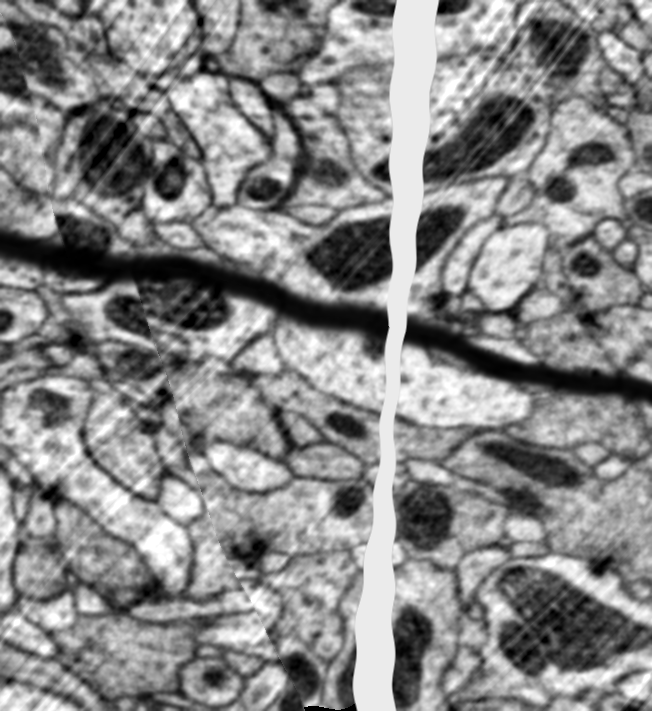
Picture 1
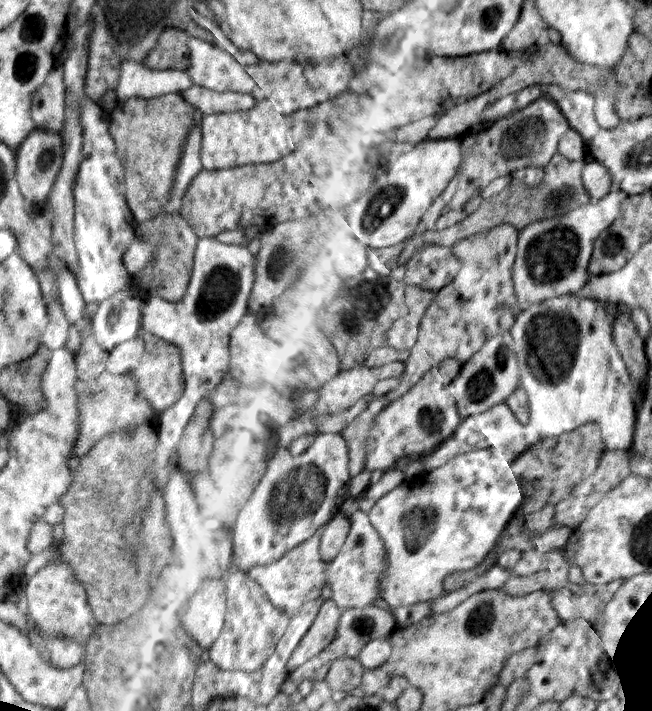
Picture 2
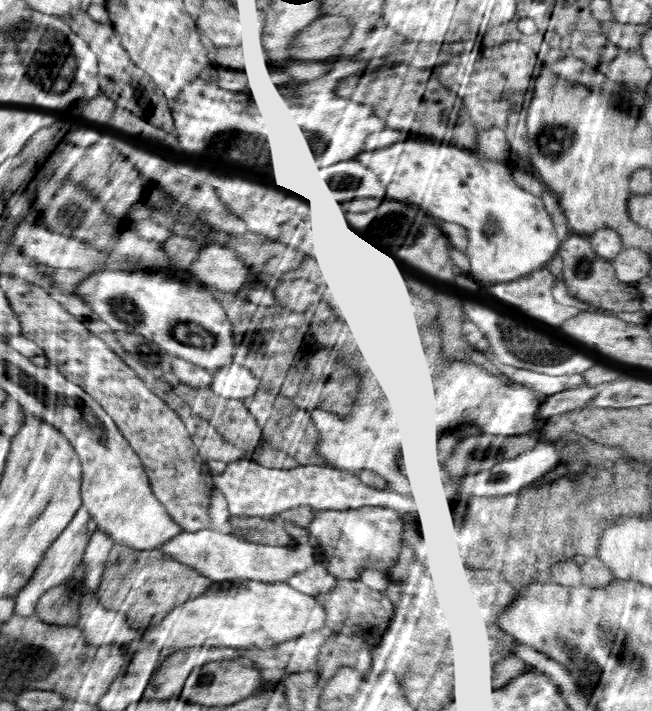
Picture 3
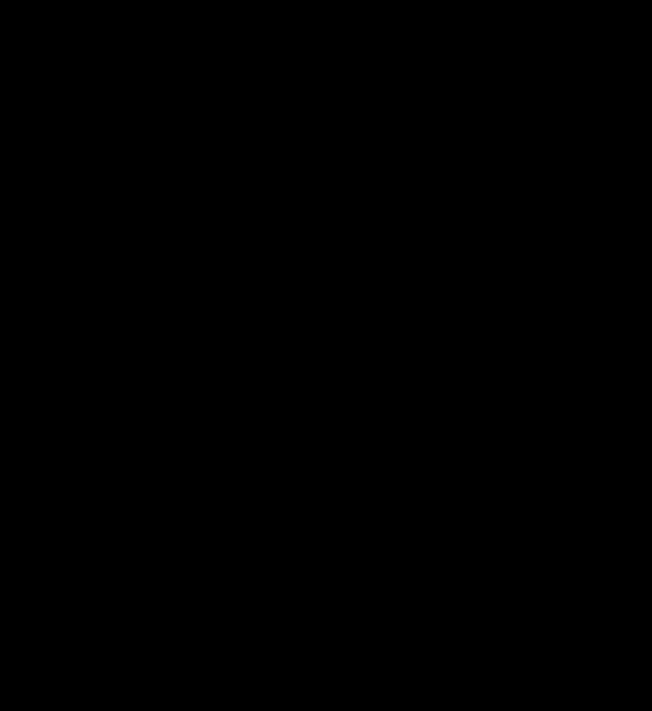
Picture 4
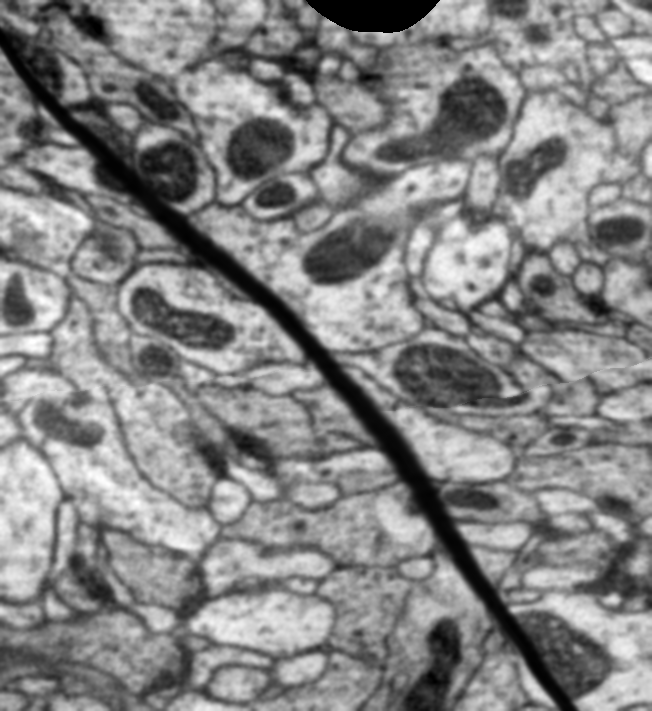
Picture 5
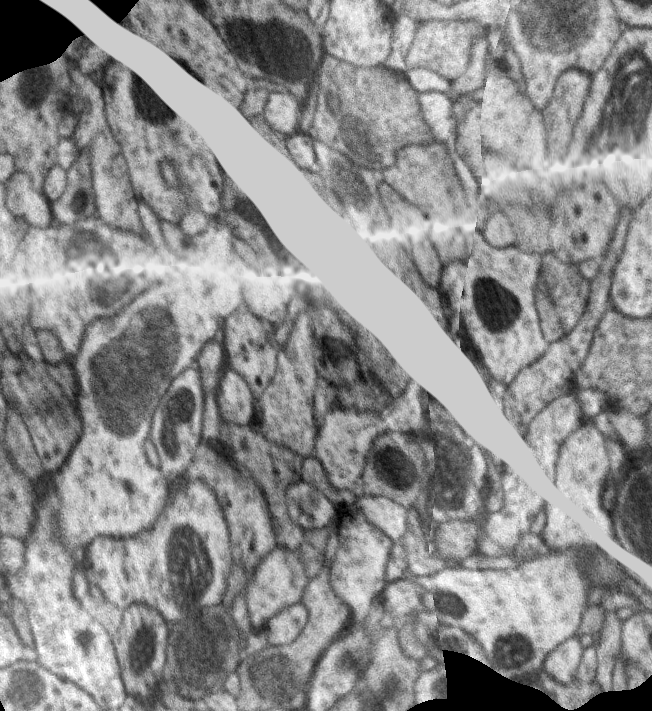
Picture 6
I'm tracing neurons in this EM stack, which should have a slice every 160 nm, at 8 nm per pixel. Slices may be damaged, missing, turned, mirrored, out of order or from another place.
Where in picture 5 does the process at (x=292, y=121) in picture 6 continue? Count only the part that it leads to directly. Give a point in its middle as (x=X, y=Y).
(x=639, y=403)

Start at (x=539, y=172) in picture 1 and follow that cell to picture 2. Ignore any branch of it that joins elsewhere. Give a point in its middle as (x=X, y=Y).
(x=452, y=656)

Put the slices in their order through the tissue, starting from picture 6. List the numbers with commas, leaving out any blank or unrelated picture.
6, 2, 3, 5, 1

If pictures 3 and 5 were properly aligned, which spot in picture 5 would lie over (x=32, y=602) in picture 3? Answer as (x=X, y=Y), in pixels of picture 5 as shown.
(x=49, y=591)

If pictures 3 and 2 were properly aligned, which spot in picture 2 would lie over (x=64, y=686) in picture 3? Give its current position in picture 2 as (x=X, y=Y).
(x=95, y=47)

